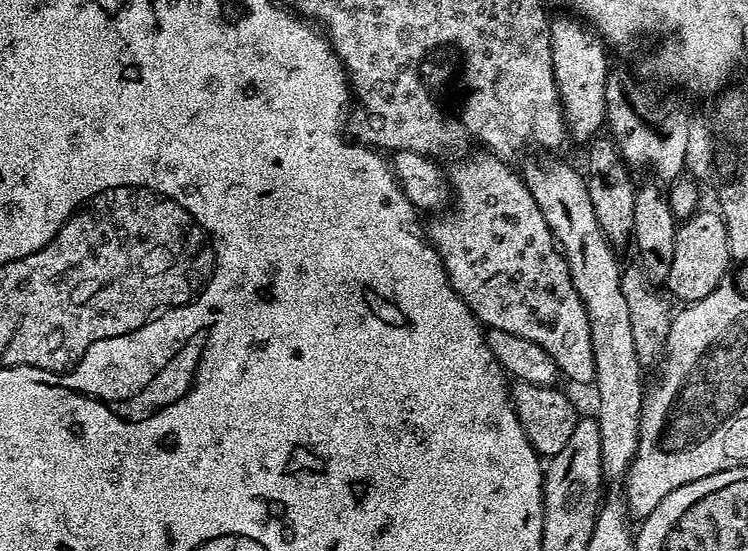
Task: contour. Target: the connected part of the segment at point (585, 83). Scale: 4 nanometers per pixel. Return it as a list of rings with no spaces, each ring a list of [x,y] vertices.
[[[572,14],[556,15],[560,16],[551,17],[548,29],[550,30],[552,69],[560,101],[564,106],[566,132],[571,139],[573,136],[576,140],[591,141],[601,135],[600,127],[605,127],[608,118],[606,82],[610,63],[608,64],[608,56],[604,53],[606,44],[601,40],[600,33],[583,19]]]

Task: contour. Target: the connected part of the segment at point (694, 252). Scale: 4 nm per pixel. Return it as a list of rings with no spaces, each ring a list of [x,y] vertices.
[[[699,210],[677,227],[674,242],[674,262],[670,262],[670,274],[666,281],[674,295],[684,304],[706,298],[718,285],[725,283],[732,251],[728,241],[728,227],[719,211]]]

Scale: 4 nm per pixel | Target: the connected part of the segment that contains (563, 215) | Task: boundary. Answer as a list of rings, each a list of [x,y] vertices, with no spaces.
[[[540,160],[522,172],[524,181],[528,184],[530,194],[534,194],[534,202],[538,202],[538,210],[542,210],[542,218],[546,218],[546,226],[550,226],[552,236],[564,254],[568,263],[570,278],[574,282],[574,290],[578,290],[578,298],[582,298],[582,306],[586,306],[586,314],[590,322],[592,349],[596,378],[596,409],[594,415],[598,422],[598,430],[602,438],[602,466],[605,477],[609,481],[621,479],[622,473],[632,463],[640,445],[640,414],[646,379],[640,373],[642,363],[638,350],[635,348],[633,327],[630,324],[629,307],[623,294],[621,280],[622,265],[616,261],[617,249],[604,237],[602,226],[598,226],[598,217],[594,214],[594,202],[590,202],[590,190],[585,173],[571,168],[564,160]]]

